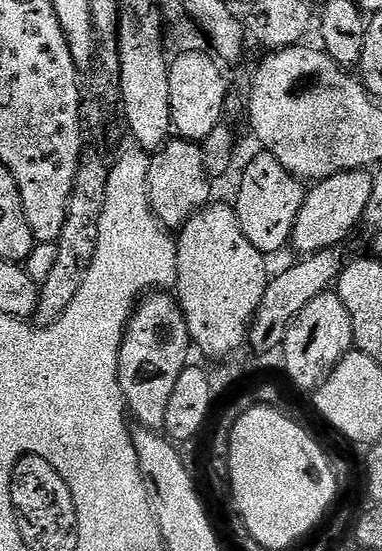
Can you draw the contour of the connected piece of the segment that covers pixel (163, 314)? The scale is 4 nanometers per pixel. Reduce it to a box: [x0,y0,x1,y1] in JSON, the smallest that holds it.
[118,291,192,431]

